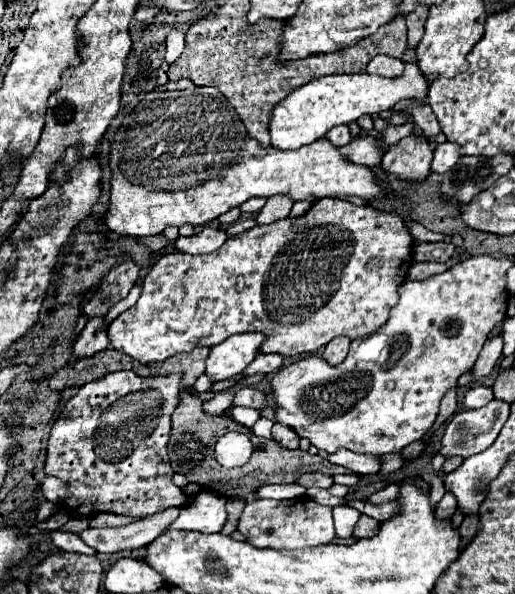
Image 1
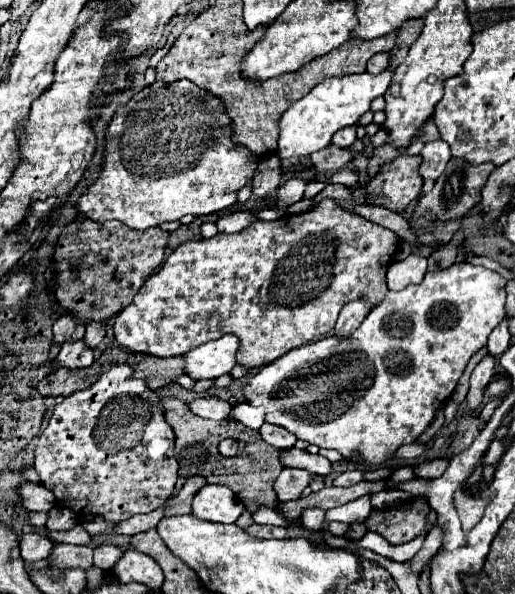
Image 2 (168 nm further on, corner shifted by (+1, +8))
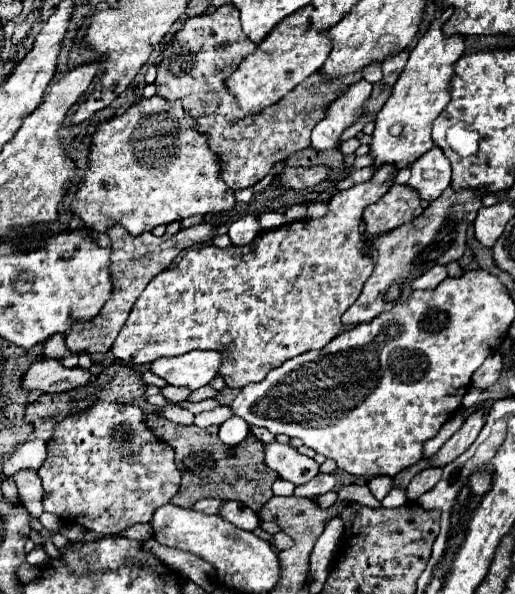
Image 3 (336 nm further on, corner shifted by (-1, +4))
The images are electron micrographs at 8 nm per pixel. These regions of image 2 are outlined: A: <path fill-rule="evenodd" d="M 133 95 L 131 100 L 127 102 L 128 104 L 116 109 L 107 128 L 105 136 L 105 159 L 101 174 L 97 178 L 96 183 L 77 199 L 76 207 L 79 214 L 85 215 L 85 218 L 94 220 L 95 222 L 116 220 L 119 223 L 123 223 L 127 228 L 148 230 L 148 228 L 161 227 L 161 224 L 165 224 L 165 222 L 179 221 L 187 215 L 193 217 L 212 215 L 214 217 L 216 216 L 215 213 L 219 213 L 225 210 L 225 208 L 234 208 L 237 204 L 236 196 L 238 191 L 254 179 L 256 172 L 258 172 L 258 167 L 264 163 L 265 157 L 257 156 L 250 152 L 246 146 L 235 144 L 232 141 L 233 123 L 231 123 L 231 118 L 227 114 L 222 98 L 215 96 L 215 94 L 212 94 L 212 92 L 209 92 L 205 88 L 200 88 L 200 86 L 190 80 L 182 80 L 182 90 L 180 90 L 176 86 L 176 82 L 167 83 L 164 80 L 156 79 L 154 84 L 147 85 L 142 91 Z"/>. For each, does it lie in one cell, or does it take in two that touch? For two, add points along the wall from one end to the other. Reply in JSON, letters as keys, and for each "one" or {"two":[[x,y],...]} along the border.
{"A":"one"}

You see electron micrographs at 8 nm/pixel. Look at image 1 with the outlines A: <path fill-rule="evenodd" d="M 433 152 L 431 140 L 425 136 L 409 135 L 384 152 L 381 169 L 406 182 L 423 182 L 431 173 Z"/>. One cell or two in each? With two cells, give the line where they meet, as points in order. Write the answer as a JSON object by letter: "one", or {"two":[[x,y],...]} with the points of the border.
{"A":"one"}

